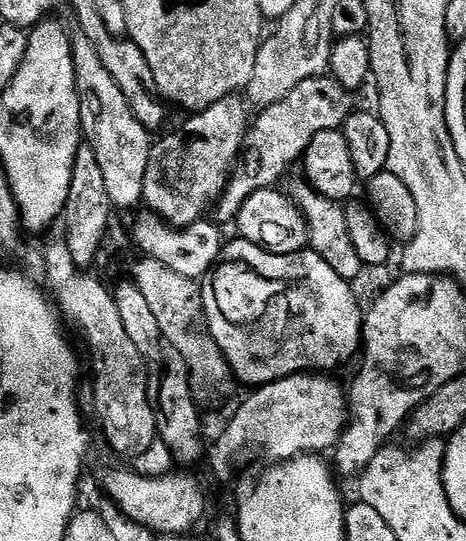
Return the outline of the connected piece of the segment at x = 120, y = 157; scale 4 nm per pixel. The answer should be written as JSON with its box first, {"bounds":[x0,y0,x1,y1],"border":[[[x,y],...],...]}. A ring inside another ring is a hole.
{"bounds":[72,35,152,210],"border":[[[78,35],[73,38],[72,44],[85,144],[90,145],[92,151],[96,151],[100,171],[104,171],[104,183],[108,187],[111,206],[115,210],[134,208],[137,210],[143,204],[144,175],[148,171],[152,144],[151,130],[145,129],[140,119],[132,115],[128,99],[124,99],[124,91],[116,87],[116,79],[108,75],[104,63],[100,63],[100,55],[96,55],[96,47],[92,47],[90,40]]]}

